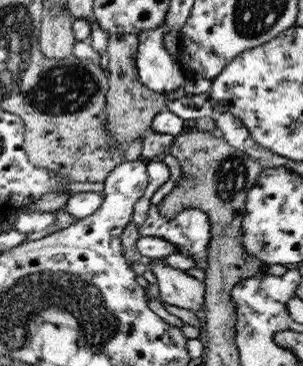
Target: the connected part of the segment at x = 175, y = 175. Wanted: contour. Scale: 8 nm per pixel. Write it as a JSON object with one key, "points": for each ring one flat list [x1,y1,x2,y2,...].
{"points":[[169,153,163,155,160,160,165,163,165,166,169,168,170,176,165,183,153,194,150,201,147,217,142,224,138,225,138,230,141,236,147,237,161,237,173,243,177,253,181,255,188,255,191,259,194,259,198,263,198,267,204,272,208,268,208,248,211,241,211,226,208,215,201,211,198,206,186,207,178,212,174,217,165,217,161,215,159,211,159,204,161,200,178,185,178,181,183,178,181,166,178,163,178,159,175,159,173,155]]}

